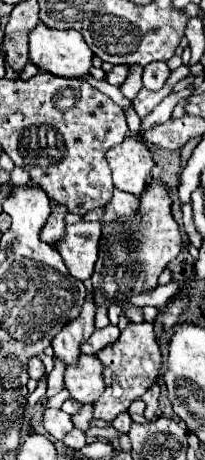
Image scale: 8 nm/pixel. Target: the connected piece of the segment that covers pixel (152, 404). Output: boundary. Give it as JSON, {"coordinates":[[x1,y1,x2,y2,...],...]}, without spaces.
{"coordinates":[[157,383,141,397,141,399,147,403,147,409,145,409,143,415,145,415,149,421,155,417,155,411,157,411,157,397,159,397,159,385,157,385]]}

